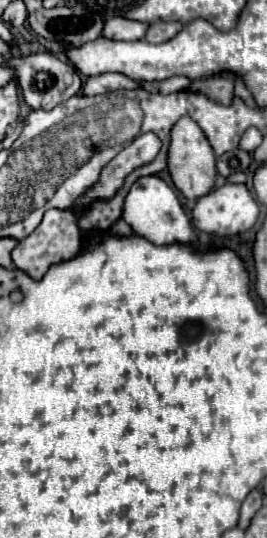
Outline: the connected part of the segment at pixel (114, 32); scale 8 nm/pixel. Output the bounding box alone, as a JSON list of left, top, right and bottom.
[102,16,148,40]

